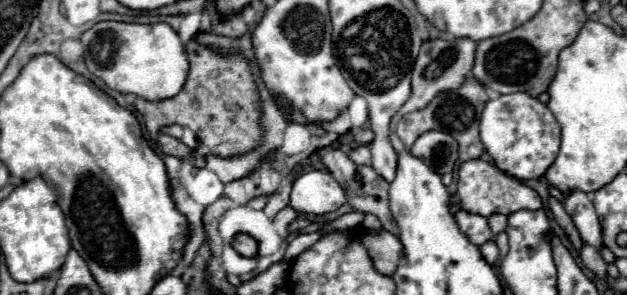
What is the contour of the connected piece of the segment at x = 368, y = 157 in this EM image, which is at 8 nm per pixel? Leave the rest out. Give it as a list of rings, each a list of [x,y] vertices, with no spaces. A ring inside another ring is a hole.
[[[356,146],[350,150],[350,160],[356,162],[356,164],[362,164],[362,166],[370,166],[372,164],[372,154],[370,154],[370,148],[368,146]]]

